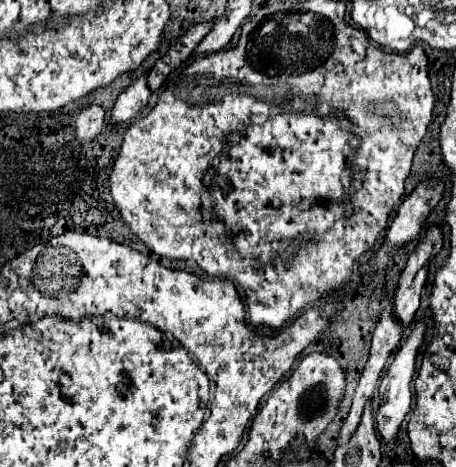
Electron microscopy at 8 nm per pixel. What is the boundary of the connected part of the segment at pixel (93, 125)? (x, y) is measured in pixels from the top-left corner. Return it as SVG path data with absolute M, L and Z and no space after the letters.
M89 105L83 109L75 121L77 137L95 139L105 127L105 109L101 105Z

